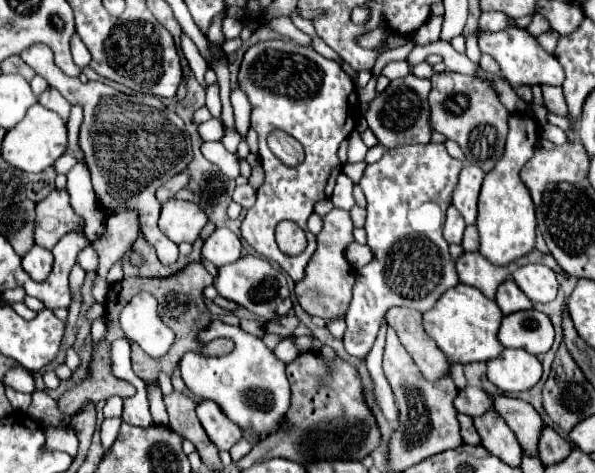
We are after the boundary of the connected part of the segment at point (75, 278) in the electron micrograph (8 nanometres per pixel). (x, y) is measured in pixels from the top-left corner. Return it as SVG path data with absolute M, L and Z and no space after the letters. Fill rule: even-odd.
M74 266L72 268L72 272L70 272L70 292L72 294L76 294L78 290L80 290L80 286L82 286L82 282L84 282L84 270L80 268L80 266Z

